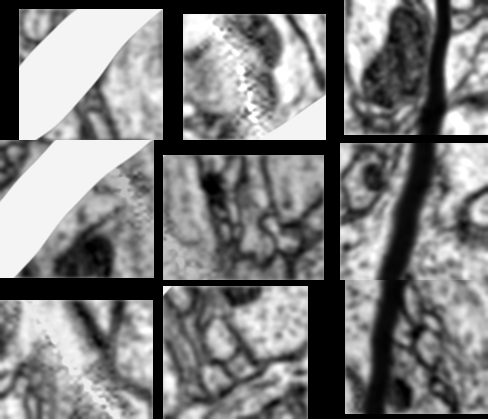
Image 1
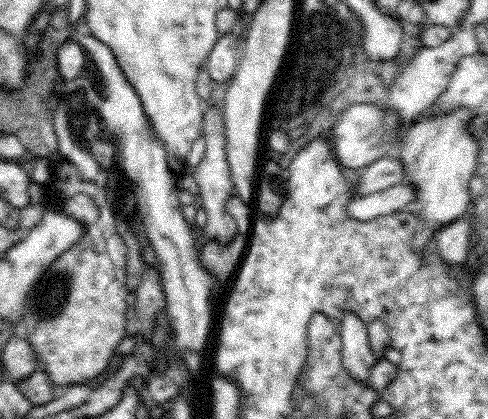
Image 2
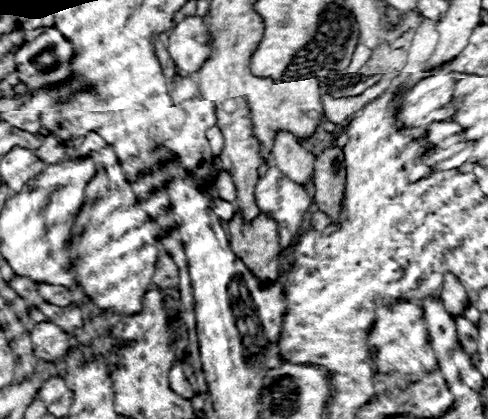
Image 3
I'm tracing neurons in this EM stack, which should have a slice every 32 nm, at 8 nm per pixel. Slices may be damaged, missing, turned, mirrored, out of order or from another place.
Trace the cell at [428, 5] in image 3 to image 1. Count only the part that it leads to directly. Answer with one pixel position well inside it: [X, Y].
[460, 21]

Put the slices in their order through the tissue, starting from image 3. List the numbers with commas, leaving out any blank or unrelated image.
3, 2, 1

